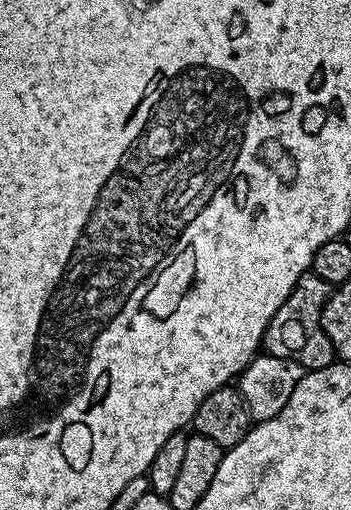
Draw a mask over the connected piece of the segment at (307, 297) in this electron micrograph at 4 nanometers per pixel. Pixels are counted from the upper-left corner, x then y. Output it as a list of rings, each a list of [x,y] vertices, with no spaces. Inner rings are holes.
[[[312,273],[299,277],[287,301],[279,305],[275,317],[271,317],[267,325],[263,340],[264,354],[293,359],[306,371],[323,369],[335,362],[333,346],[321,324],[323,309],[327,305],[330,294],[330,284],[325,283],[323,277]]]

